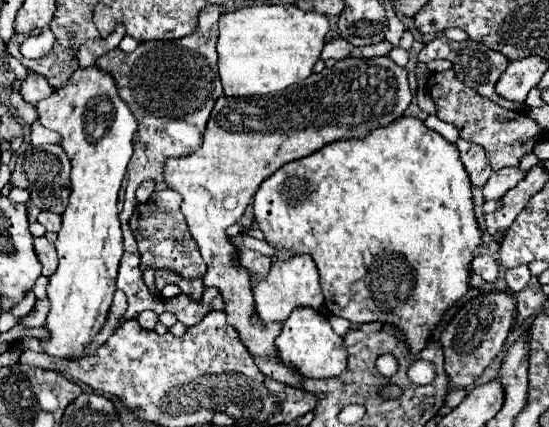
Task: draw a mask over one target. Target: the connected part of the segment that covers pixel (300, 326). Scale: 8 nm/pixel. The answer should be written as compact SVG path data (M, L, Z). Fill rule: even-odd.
M301 306L299 310L291 312L291 318L287 318L281 334L275 340L275 346L283 362L295 364L299 368L299 374L307 378L339 376L347 366L347 352L345 352L343 338L333 332L329 320L321 312L311 310L309 306L305 308Z

